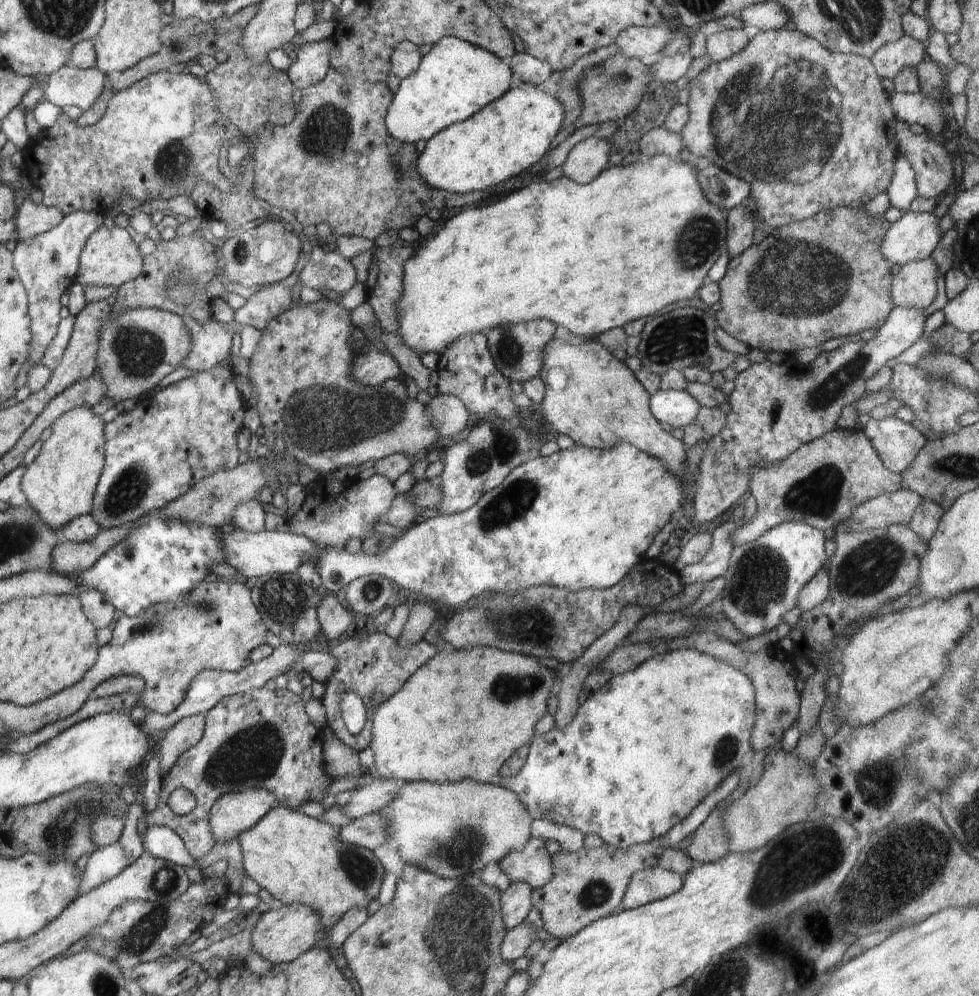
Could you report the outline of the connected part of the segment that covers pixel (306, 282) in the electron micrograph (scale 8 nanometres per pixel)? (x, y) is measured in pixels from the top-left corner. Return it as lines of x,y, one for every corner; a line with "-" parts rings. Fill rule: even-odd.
326,247
326,255
320,264
312,260
305,263
299,281
306,288
329,288
344,294
356,284
356,269
349,260
342,258
333,248

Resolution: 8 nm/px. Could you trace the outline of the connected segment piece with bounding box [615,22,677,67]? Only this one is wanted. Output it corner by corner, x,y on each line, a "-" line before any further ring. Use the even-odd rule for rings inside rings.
670,23
658,27
629,26
618,33
615,45
624,56
640,59
647,67
654,63
664,45
671,40
675,31

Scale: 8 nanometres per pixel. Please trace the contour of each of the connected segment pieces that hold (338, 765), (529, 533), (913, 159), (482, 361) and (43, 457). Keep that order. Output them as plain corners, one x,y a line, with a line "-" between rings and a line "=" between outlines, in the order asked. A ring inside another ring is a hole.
328,726
323,730
325,740
325,759
327,771
339,779
347,774
360,776
360,758
358,753
348,745
345,745
=
618,443
617,445
614,445
610,449
600,449
600,450
592,450
592,448
586,448
586,446
582,446
582,448
574,448
574,450
568,450
568,449
560,449
558,452
548,456
548,457
543,457
539,453
536,452
536,454
532,454
530,457
527,458
522,464
519,464
508,476
506,477
506,480
502,484
499,484
498,487
493,488
490,492
486,492
474,506
471,506
468,508
468,510
465,510
464,512
459,512
456,514
451,514
451,515
444,515
440,514
438,516
434,516
433,518
429,518
427,520
422,520
419,521
418,523
414,524
414,526
410,527
408,531
405,531
404,536
400,536
399,538
394,539
394,542
392,542
391,546
389,548
386,548
382,554
377,554
376,556
366,556
363,554
363,552
355,552
355,553
350,553
348,552
345,548
342,549
326,549
325,547
319,547
315,542
312,542
309,538
306,538
304,535
297,535
294,533
281,533
281,532
276,532
276,531
267,531
264,529
263,531
257,532
257,533
249,533
246,531
242,530
235,530
232,533
222,533
219,536
219,540
221,541
221,544
223,545
223,551
224,551
224,556
225,560
224,562
228,563
232,568
235,568
237,572
240,572
242,576
246,576
246,578
258,578
264,575
272,575
274,573
279,573
279,574
290,574
296,572
298,568
300,568
302,563
305,563
306,559
311,559
312,557
316,557
317,561
319,562
319,572
321,574
321,578
323,581
322,584
322,589
325,590
327,593
330,594
335,594
341,596
345,590
345,588
352,582
354,582
356,579
359,579
361,576
364,575
382,575
385,576
386,578
389,578
390,582
394,584
394,586
397,589
397,593
399,598
412,598
415,601
418,599
423,599
423,600
428,600
428,602
432,602
432,604
440,604
440,606
446,605
446,606
453,606
456,610
463,610
464,604
468,602
468,600
472,600
472,598
478,598
478,596
482,596
482,594
486,594
488,592
490,594
490,590
504,590
504,588
508,588
508,590
514,590
514,592
518,592
518,590
522,590
522,588
530,588
530,586
536,586
536,584
552,584
552,586
562,586
562,588
565,588
566,591
579,591
580,589
598,589
598,590
604,590
610,587
613,587
615,584
618,584
627,574
628,572
631,571
631,568
634,568
636,564
638,564
642,559
646,558
645,552
654,540
654,536
662,530
662,527
668,520
670,520
670,516
672,516
672,512
678,512
680,510
680,504
682,504
682,500
686,497
686,481
683,478
684,473
682,474
682,477
679,477
678,475
673,475
672,471
669,471
669,468
663,463
660,462
656,457
653,457
652,455
646,454
645,452
642,452
641,450
638,450
636,447
633,447
632,444
630,443
=
897,121
896,132
900,150
917,174
918,194
939,200
953,182
953,160
948,150
926,132
914,134
907,122
=
476,331
455,340
440,354
437,370
438,394
459,398
469,410
472,421
496,415
504,420
516,420
519,408
510,399
513,394
508,380
495,365
484,332
=
86,405
71,408
52,425
52,434
43,443
36,459
25,468
21,487
27,498
27,504
32,505
43,518
43,523
60,532
61,528
72,522
77,516
90,515
92,499
106,464
106,424
100,415
94,414

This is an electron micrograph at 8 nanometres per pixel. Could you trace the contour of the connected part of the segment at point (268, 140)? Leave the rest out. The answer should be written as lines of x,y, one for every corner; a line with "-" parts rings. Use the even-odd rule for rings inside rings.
331,68
324,80
306,87
302,94
297,114
289,125
266,124
258,128
258,138
252,142
252,158
256,198
295,213
298,222
304,227
309,224
318,226
320,223
328,223
336,237
356,235
375,241
386,230
417,228
419,221
433,218
444,208
464,208
484,198
482,192
478,191
456,195
430,187
420,178
415,169
418,157
415,143
399,141
388,132
386,116
394,94
385,83
363,81
-
358,155
367,156
367,168
356,167

